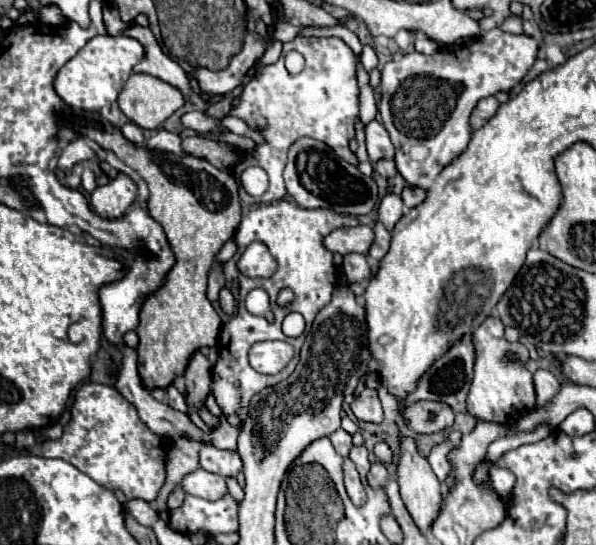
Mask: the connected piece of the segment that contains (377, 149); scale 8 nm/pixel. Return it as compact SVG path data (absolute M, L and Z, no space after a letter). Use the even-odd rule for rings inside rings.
M377 120L369 122L365 126L365 134L367 134L367 152L369 152L369 160L375 164L381 158L393 158L395 150L393 144L389 140L389 132L385 130L385 126Z

